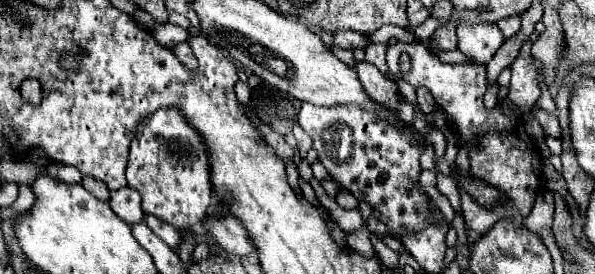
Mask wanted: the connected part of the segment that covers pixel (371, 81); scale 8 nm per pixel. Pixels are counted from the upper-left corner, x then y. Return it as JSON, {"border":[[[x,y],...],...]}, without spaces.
{"border":[[[360,61],[354,65],[354,71],[358,75],[358,79],[362,79],[362,89],[366,91],[366,95],[370,95],[370,99],[374,99],[380,105],[386,107],[394,107],[398,93],[396,93],[396,85],[392,81],[388,81],[378,67]]]}

